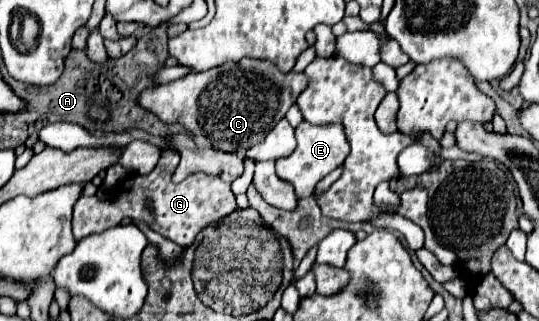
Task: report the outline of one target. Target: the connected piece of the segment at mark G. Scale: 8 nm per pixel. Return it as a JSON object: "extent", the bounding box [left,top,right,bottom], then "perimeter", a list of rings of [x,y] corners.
{"extent":[73,148,237,248],"perimeter":[[[165,148],[161,152],[159,164],[153,172],[145,176],[133,176],[131,186],[127,190],[119,190],[113,198],[99,198],[99,196],[79,196],[73,208],[73,236],[81,240],[81,236],[89,236],[91,232],[101,232],[111,226],[117,226],[123,218],[135,218],[145,222],[151,230],[159,232],[161,236],[173,240],[175,244],[187,248],[195,242],[195,236],[209,224],[223,220],[233,210],[237,210],[235,194],[231,192],[229,184],[217,176],[195,172],[189,174],[181,184],[173,184],[171,176],[179,164],[179,152]]]}

